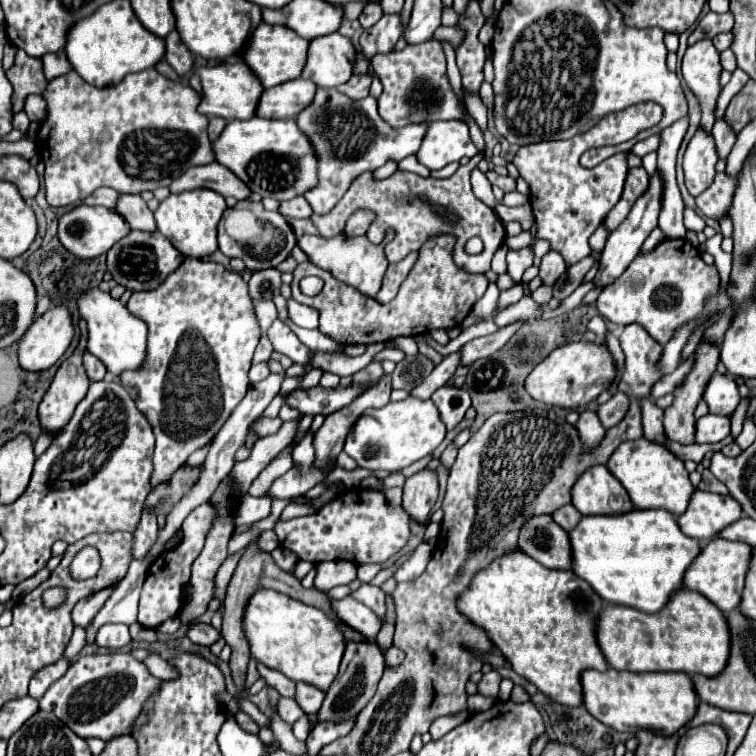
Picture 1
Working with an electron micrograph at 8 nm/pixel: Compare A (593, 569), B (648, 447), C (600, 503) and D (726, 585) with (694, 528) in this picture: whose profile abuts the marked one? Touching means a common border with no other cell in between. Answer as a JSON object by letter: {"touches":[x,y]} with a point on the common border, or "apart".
{"A":{"touches":[684,532]},"B":{"touches":[687,505]},"C":"apart","D":{"touches":[710,540]}}

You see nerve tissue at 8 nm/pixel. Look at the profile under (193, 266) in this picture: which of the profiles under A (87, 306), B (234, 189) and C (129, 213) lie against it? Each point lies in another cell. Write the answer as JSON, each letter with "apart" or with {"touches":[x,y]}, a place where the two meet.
{"A":{"touches":[146,340]},"B":"apart","C":"apart"}

